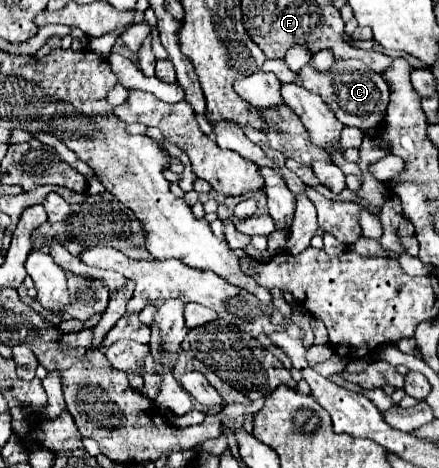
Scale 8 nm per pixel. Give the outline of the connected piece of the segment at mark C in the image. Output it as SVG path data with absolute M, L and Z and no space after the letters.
M348 59L348 61L334 61L334 65L326 73L318 73L310 65L306 65L298 71L296 83L312 93L318 93L322 101L330 109L334 109L334 115L338 117L338 121L342 121L342 125L358 127L364 129L364 133L368 133L378 123L382 123L388 105L388 85L376 77L378 73L366 69L362 61Z

